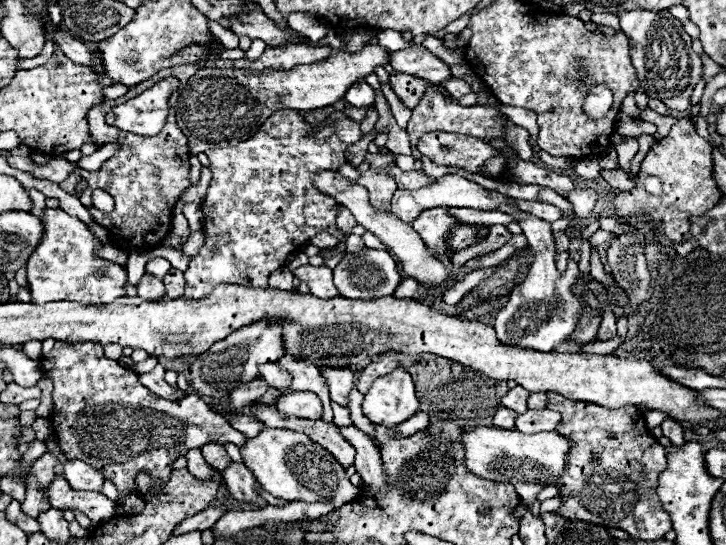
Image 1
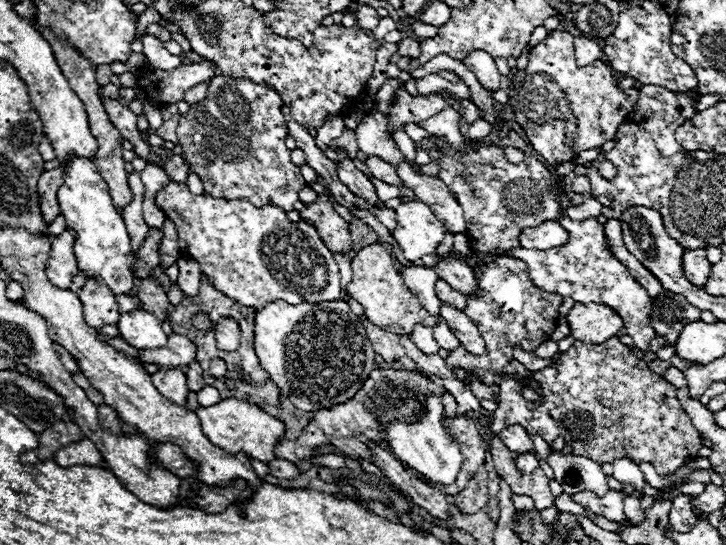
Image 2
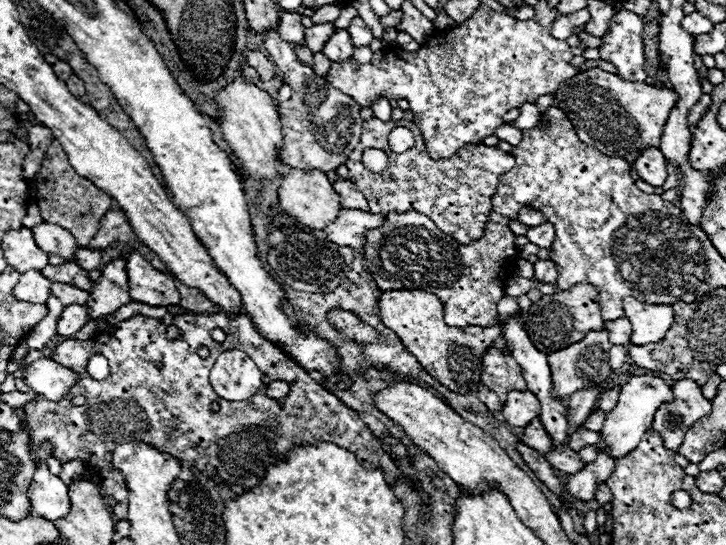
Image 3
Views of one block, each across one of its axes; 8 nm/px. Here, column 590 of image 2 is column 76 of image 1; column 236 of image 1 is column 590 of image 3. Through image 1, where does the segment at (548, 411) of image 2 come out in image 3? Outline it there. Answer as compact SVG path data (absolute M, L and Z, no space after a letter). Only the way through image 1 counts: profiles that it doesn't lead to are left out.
M578 428L576 432L572 432L570 436L568 436L568 448L570 450L574 450L574 452L580 452L584 446L592 446L592 444L596 444L600 440L600 436L596 434L596 432L588 432L586 428Z

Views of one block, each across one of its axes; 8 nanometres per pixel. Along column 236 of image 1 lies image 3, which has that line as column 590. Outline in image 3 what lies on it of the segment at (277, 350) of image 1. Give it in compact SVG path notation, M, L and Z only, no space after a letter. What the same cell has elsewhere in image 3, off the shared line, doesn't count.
M590 330L584 340L560 350L560 352L552 352L548 354L548 362L550 362L550 370L552 370L552 380L556 384L554 392L560 398L566 398L570 394L574 394L580 388L590 388L590 386L598 386L602 382L608 380L608 376L612 374L610 366L608 366L608 350L610 350L610 340L608 340L608 330Z

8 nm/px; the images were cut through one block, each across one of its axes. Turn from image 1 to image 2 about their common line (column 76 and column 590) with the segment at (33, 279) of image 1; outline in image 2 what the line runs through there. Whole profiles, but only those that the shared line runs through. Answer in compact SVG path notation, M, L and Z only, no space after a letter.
M562 216L562 226L568 230L570 238L564 246L558 248L550 248L544 252L530 252L524 250L522 246L518 248L510 248L510 250L500 250L496 254L484 254L478 256L476 252L472 252L468 256L468 264L474 268L480 262L484 262L484 266L492 264L492 260L496 260L498 256L512 256L518 258L522 262L526 262L530 276L534 280L536 286L560 294L560 296L570 296L576 302L588 304L588 302L598 302L598 304L606 304L612 310L616 310L620 314L620 318L624 320L624 328L628 330L628 336L634 340L634 344L642 350L648 352L648 344L654 338L652 326L648 324L648 308L652 308L650 296L648 292L630 276L628 268L624 264L620 264L610 250L604 244L604 226L596 222L596 218L592 220L568 220L568 216Z

